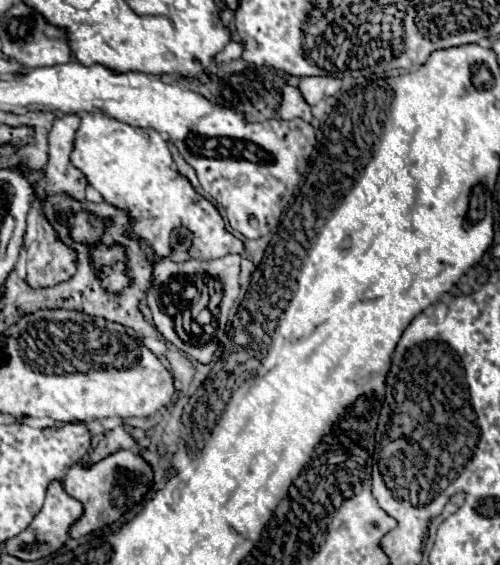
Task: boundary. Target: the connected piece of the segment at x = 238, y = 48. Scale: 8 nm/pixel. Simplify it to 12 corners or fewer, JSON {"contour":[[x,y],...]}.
{"contour":[[229,42],[217,56],[215,62],[227,62],[239,58],[243,46]]}

